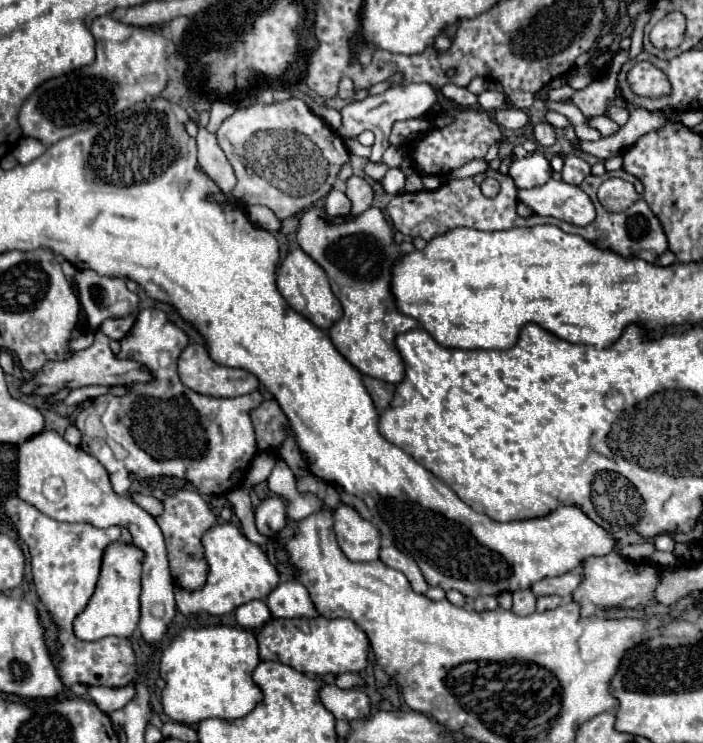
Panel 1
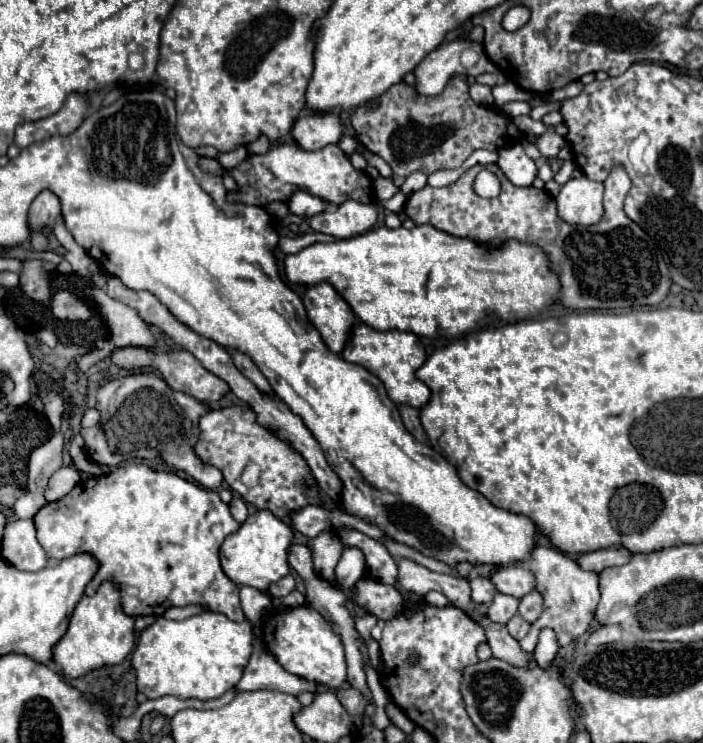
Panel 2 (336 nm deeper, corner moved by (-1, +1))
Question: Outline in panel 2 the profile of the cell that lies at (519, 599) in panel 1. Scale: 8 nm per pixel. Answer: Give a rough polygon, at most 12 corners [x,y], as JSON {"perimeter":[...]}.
{"perimeter":[[497,594],[487,616],[507,624],[517,614],[519,600]]}

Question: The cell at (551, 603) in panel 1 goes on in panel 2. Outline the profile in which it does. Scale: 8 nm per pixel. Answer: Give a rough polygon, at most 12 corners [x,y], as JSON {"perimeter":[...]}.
{"perimeter":[[537,590],[521,598],[519,614],[535,622],[543,610]]}

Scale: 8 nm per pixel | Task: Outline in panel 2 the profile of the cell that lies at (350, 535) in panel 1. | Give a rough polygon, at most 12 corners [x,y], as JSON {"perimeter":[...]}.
{"perimeter":[[345,546],[335,568],[337,584],[351,588],[365,572],[365,556]]}

